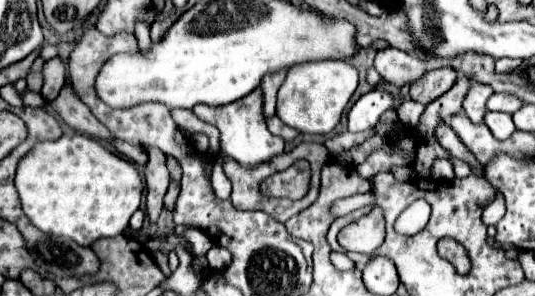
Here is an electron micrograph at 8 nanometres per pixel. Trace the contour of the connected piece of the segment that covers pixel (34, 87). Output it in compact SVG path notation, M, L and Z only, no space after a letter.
M37 62L31 70L31 74L27 76L27 88L31 92L41 92L41 86L43 86L43 78L41 78L41 64Z

